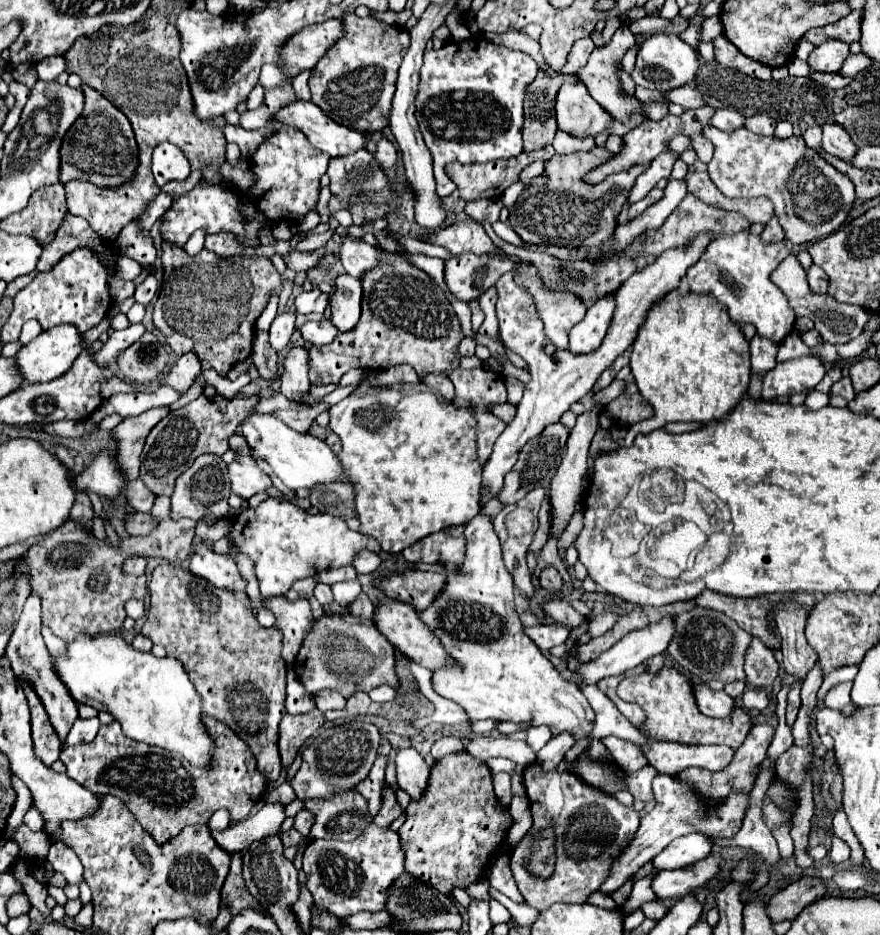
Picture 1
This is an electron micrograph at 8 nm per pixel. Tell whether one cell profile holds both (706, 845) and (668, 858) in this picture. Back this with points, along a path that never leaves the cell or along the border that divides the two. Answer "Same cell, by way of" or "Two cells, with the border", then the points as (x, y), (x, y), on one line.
Same cell, by way of (678, 858)

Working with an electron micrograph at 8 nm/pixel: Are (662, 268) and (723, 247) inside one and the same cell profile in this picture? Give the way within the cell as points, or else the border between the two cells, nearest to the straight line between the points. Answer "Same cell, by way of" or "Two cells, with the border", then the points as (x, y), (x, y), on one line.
Two cells, with the border (686, 276), (688, 270), (704, 255), (706, 248), (710, 245), (710, 242), (715, 240), (715, 237)

